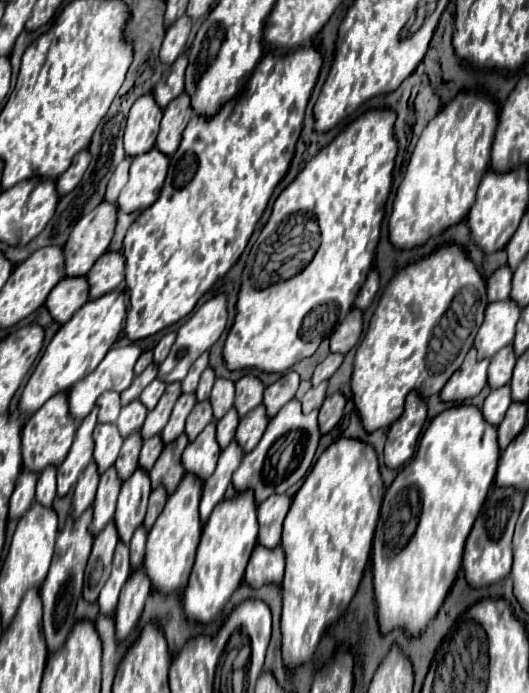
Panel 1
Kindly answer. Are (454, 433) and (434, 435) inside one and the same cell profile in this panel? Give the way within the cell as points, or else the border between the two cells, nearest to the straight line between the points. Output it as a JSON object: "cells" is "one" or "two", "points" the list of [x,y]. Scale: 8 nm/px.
{"cells":"one","points":[[444,435]]}

